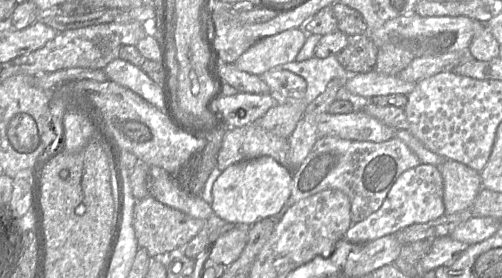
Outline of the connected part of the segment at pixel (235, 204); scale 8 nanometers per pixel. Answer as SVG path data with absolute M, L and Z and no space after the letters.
M270 156L230 165L220 173L213 184L211 207L214 214L228 223L244 224L274 217L290 197L292 173L293 171Z

